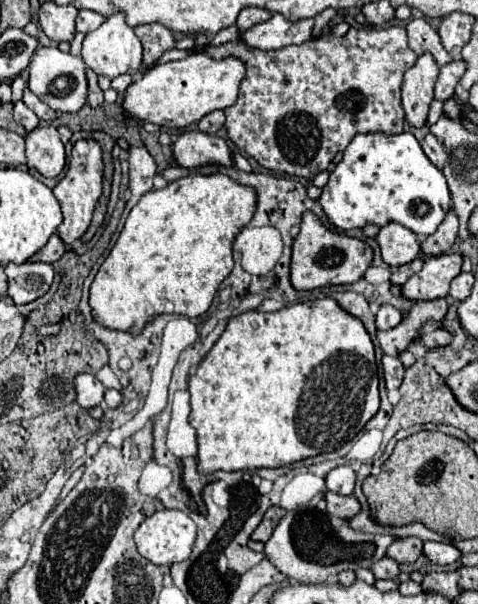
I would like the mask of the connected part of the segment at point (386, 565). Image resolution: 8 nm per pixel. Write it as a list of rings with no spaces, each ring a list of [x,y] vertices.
[[[382,557],[378,563],[372,565],[372,573],[376,579],[396,579],[400,569],[398,569],[398,563],[390,557]]]

